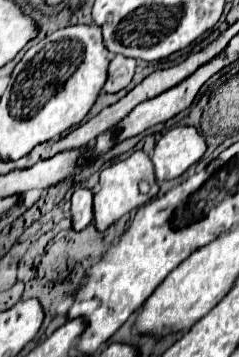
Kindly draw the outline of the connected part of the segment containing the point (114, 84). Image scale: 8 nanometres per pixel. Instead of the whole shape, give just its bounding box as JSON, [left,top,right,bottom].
[103,56,137,94]

